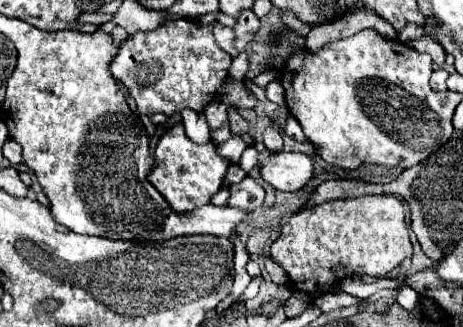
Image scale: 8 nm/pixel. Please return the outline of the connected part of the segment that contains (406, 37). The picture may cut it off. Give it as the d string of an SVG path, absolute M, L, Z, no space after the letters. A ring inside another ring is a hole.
M407 25L401 33L399 33L399 41L411 41L411 39L419 39L421 35L423 35L425 31L423 31L423 27L419 27L419 25Z

